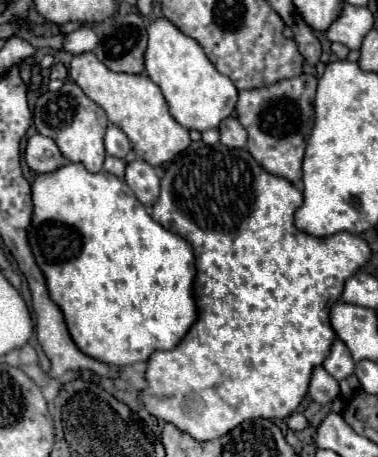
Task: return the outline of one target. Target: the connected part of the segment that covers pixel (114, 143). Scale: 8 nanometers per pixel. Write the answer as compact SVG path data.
M109 126L107 134L105 134L105 150L109 156L115 158L125 158L131 150L131 142L127 138L127 134L119 128L119 126Z

